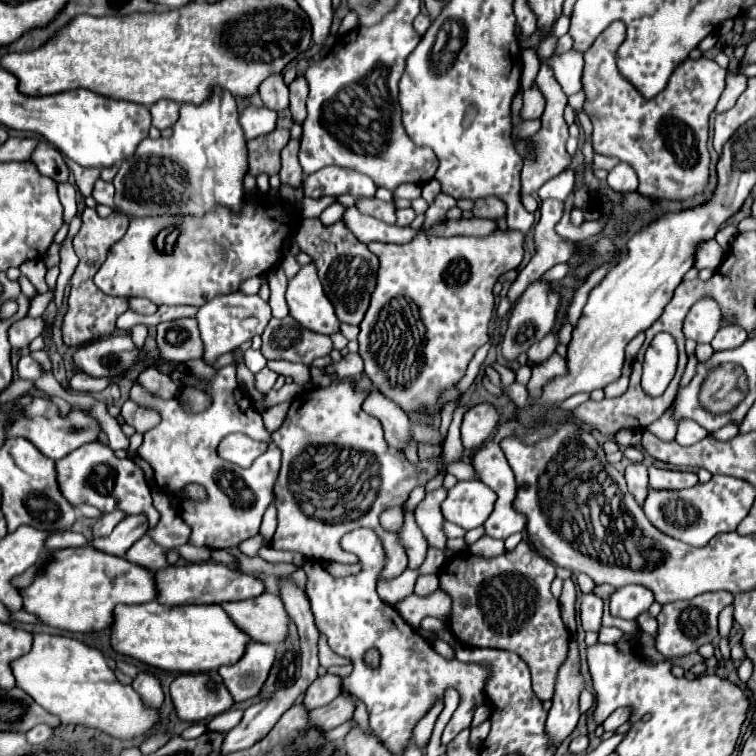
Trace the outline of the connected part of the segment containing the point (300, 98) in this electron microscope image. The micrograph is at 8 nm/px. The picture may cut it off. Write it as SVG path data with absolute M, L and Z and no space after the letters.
M296 77L290 83L290 113L294 123L304 123L306 119L306 97L308 97L308 83L304 77Z

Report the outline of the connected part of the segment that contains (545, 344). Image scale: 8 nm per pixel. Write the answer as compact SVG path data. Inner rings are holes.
M548 333L540 343L536 343L536 347L530 347L528 349L528 361L532 365L538 365L542 363L544 359L548 359L548 355L552 355L552 351L556 349L558 345L558 339L554 333Z

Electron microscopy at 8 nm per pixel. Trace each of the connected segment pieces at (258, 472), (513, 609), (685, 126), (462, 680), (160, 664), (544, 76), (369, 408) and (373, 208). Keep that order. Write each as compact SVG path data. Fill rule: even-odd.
M234 365L222 367L208 383L208 395L212 395L214 401L208 411L198 415L184 413L178 399L162 399L146 391L140 383L134 383L130 397L140 405L158 409L162 415L160 425L144 433L144 443L138 447L138 455L150 463L154 479L162 489L168 487L168 491L178 491L188 483L200 483L208 491L208 501L204 503L180 503L182 519L192 529L188 539L190 545L208 549L238 549L242 541L260 531L262 515L274 495L272 487L280 469L280 449L266 433L252 399L236 383ZM230 433L244 433L256 441L264 441L268 443L268 449L248 469L238 467L218 455L218 443Z
M522 541L514 551L506 551L500 557L484 559L470 553L460 553L452 563L444 563L440 569L440 587L452 595L452 619L448 621L450 631L456 639L468 647L492 647L518 653L530 667L532 673L532 689L540 701L552 697L554 679L564 655L568 651L570 633L560 619L558 601L550 593L550 583L556 577L554 563L544 559L530 543Z
M614 21L584 55L584 61L586 61L584 75L582 75L584 93L586 93L584 111L588 113L594 125L594 133L592 133L594 151L598 155L616 157L622 163L628 163L640 179L638 193L646 197L668 199L668 201L692 199L706 189L708 179L710 179L708 119L710 119L710 113L716 109L716 103L726 87L726 79L724 79L726 69L722 69L716 61L706 59L706 57L698 61L686 59L682 67L676 67L666 89L660 95L656 95L652 101L648 101L632 85L628 85L628 81L616 71L614 55L616 55L616 47L620 47L620 43L624 41L624 35L626 35L624 23Z
M306 561L302 567L308 577L306 595L312 603L312 613L316 615L316 627L328 637L328 645L340 657L352 661L354 669L344 679L344 687L358 697L370 715L370 727L384 747L394 755L402 755L406 741L412 737L414 725L432 707L436 697L442 697L446 687L456 687L460 691L460 705L454 711L442 733L442 745L450 743L460 731L472 727L474 709L484 703L484 683L488 679L488 669L480 665L460 663L458 659L446 661L438 655L426 639L412 629L392 605L384 603L376 593L378 575L362 567L362 573L347 577L333 577L325 572L320 563ZM370 647L380 649L380 667L368 669L362 661Z
M156 601L136 607L116 607L116 627L112 627L114 651L146 665L180 673L234 665L244 657L244 647L250 641L220 605L160 605Z
M542 63L540 65L540 71L538 71L538 77L536 77L536 83L542 91L542 95L546 97L546 111L542 115L542 127L540 131L534 135L536 137L536 143L540 143L540 159L536 159L536 163L532 161L524 161L524 169L522 169L522 195L534 195L548 179L560 175L562 171L568 169L568 151L566 150L566 142L569 138L569 126L564 121L564 107L566 107L566 95L564 91L560 89L556 77L554 77L554 71L550 65Z
M372 389L366 395L362 409L382 423L384 437L392 447L402 449L412 439L408 437L408 415L404 413L404 409L398 407L392 399L382 395L380 391Z
M368 199L368 201L360 201L356 207L368 207L368 211L364 211L366 215L372 215L372 217L376 217L376 219L388 223L388 225L396 223L394 203L384 203L380 199Z

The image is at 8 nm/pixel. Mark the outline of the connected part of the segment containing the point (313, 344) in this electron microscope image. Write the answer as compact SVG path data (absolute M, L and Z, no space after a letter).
M290 315L284 319L272 317L266 331L262 333L260 351L268 361L284 359L310 365L314 359L332 351L332 341L328 335L302 327Z

